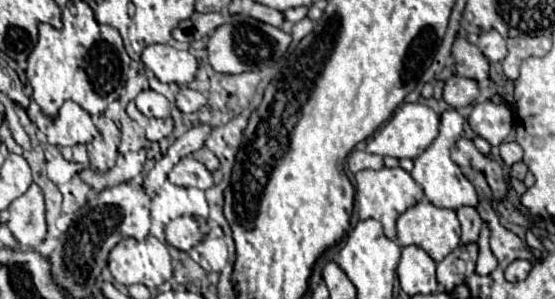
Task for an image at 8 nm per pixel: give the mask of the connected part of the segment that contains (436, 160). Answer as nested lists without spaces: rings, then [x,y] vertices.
[[[447,109],[443,115],[441,115],[441,125],[439,125],[439,137],[427,147],[427,151],[423,155],[419,155],[413,163],[413,171],[411,171],[411,177],[423,187],[423,193],[425,197],[437,205],[437,207],[445,207],[445,209],[457,209],[461,205],[477,205],[479,199],[477,199],[477,193],[473,189],[473,185],[467,181],[467,177],[461,173],[459,165],[455,165],[449,157],[449,149],[451,145],[461,137],[461,131],[463,131],[463,123],[465,119],[455,111],[455,109]]]

